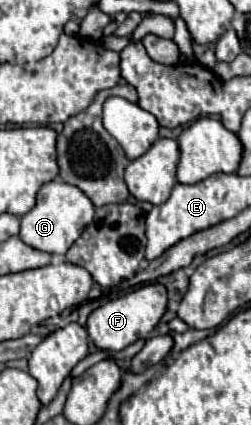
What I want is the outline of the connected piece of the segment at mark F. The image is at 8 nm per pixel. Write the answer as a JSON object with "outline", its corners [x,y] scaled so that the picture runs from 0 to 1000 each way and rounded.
{"outline":[[[606,666],[606,671],[566,671],[518,689],[494,689],[462,704],[422,708],[414,718],[382,722],[359,741],[351,741],[351,760],[343,760],[343,779],[367,793],[375,812],[414,821],[414,826],[486,826],[510,812],[526,812],[550,798],[582,798],[606,774],[629,765],[629,755],[645,751],[653,732],[669,718],[669,699],[661,699],[661,675],[637,666]]]}

